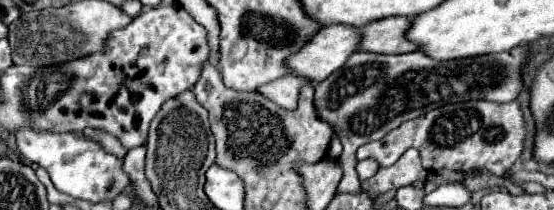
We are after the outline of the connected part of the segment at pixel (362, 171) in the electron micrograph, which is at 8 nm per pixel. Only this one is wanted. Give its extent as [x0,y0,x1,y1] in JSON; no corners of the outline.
[356,159,380,181]

